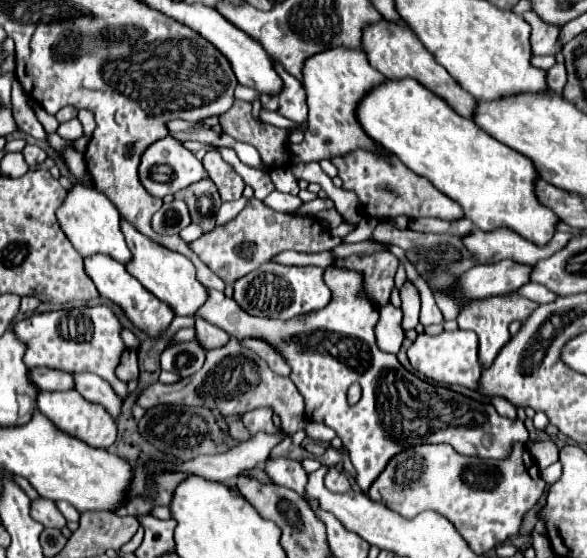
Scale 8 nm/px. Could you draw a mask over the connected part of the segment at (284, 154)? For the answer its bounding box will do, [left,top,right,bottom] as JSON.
[221,101,289,169]

